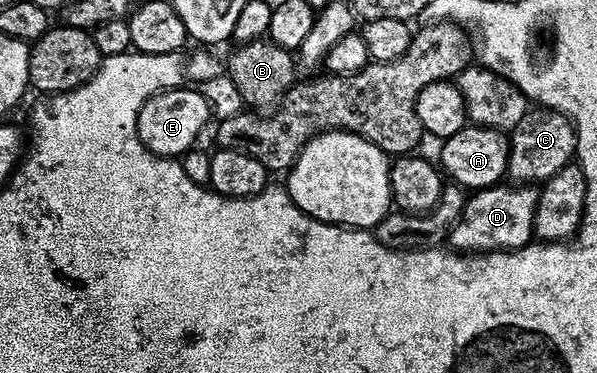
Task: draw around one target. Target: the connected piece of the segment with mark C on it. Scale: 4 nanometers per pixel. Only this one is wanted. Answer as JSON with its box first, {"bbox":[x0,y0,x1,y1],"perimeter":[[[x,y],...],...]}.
{"bbox":[506,106,578,186],"perimeter":[[[541,106],[527,111],[508,136],[510,157],[506,176],[522,186],[538,186],[575,159],[578,133],[573,120],[562,112],[551,112]]]}

